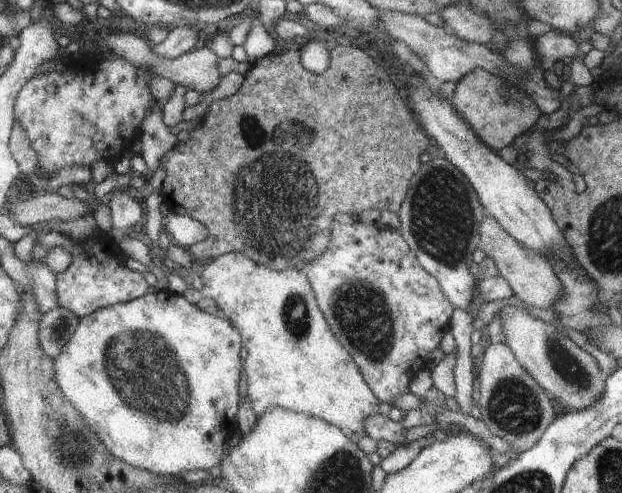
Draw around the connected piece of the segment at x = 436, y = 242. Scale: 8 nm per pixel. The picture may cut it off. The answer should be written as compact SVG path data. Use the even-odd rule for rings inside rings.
M433 157L409 179L404 201L396 212L401 223L398 230L420 265L438 280L454 308L475 314L476 306L468 308L478 279L470 272L471 252L480 241L479 225L487 213L472 184L446 158Z

